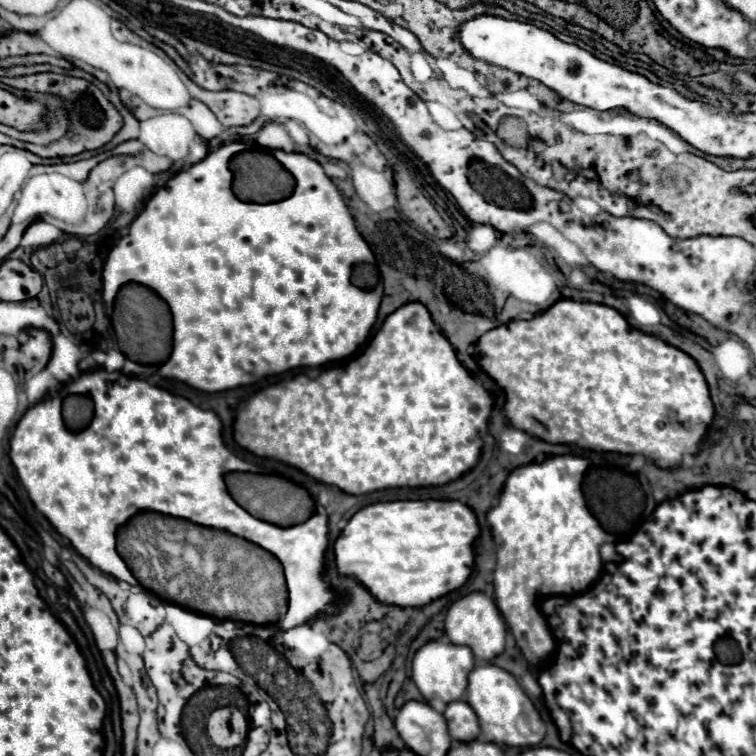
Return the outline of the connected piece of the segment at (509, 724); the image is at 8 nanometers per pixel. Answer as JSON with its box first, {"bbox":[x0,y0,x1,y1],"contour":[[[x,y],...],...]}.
{"bbox":[466,663,546,747],"contour":[[[486,663],[474,667],[474,671],[468,677],[466,701],[476,711],[482,735],[490,743],[508,747],[536,747],[546,735],[546,725],[540,719],[540,713],[534,707],[534,703],[522,691],[518,681],[498,665]]]}

